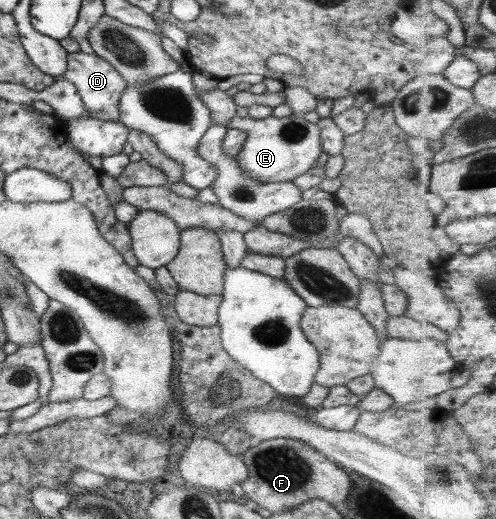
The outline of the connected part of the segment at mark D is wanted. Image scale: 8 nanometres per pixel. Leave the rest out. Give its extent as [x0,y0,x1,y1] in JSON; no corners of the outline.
[62,52,128,121]

